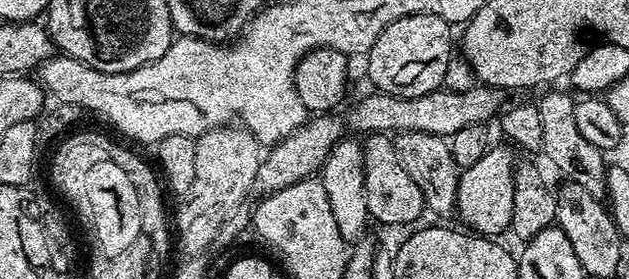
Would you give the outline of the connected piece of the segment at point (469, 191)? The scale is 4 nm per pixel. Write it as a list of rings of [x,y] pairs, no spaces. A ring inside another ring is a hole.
[[[492,146],[484,154],[484,158],[480,158],[467,168],[461,169],[458,178],[458,189],[456,190],[456,216],[463,220],[465,227],[469,231],[487,238],[501,237],[501,232],[504,233],[509,229],[512,222],[512,194],[514,193],[514,169],[516,167],[515,153],[509,147],[498,148]]]

